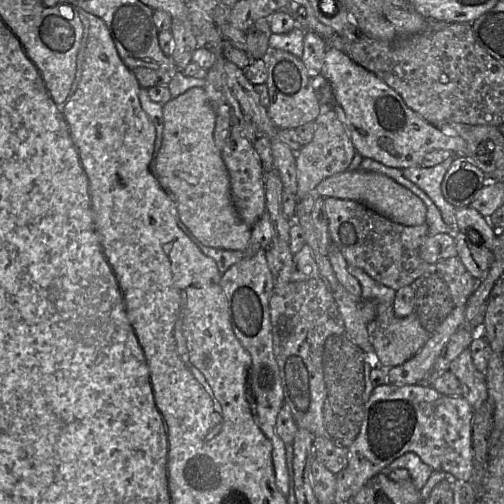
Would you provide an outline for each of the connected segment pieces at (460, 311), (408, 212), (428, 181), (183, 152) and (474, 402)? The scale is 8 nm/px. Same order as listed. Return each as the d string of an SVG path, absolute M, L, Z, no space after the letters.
M455 306L442 324L430 333L423 347L411 358L387 370L388 384L430 383L428 373L450 337L464 325L465 306Z
M360 169L343 171L321 181L314 193L316 197L360 202L380 215L405 226L419 226L426 222L427 208L424 202L392 178L380 173Z
M453 154L442 163L433 167L409 167L401 169L403 176L427 194L439 209L444 222L452 227L456 227L456 208L444 198L441 183L455 157L456 154Z
M193 87L163 105L164 130L160 150L154 150L152 169L174 201L185 227L206 246L244 252L251 228L238 215L231 198L230 177L214 140L215 112L203 87Z
M469 349L464 350L451 362L449 371L458 378L462 388L462 396L473 409L487 400L485 373L476 368Z

